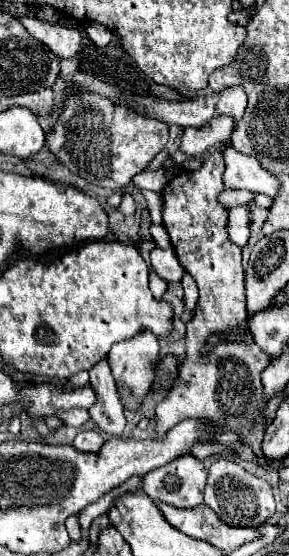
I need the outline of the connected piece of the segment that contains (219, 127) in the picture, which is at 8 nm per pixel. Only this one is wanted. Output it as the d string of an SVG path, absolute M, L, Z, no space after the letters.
M217 116L209 124L203 124L199 128L195 128L195 126L185 128L185 134L181 140L181 150L187 156L201 156L213 144L227 142L231 138L233 124L235 124L233 116Z

